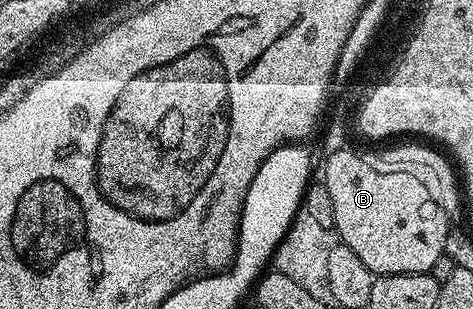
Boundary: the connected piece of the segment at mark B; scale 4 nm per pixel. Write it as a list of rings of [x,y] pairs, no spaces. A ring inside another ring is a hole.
[[[351,148],[341,149],[324,159],[325,175],[323,181],[331,196],[335,211],[333,230],[340,241],[375,276],[382,274],[423,274],[432,271],[433,265],[444,255],[444,241],[451,229],[451,221],[439,203],[431,198],[427,188],[412,176],[401,172],[387,172],[372,162],[364,162]]]

